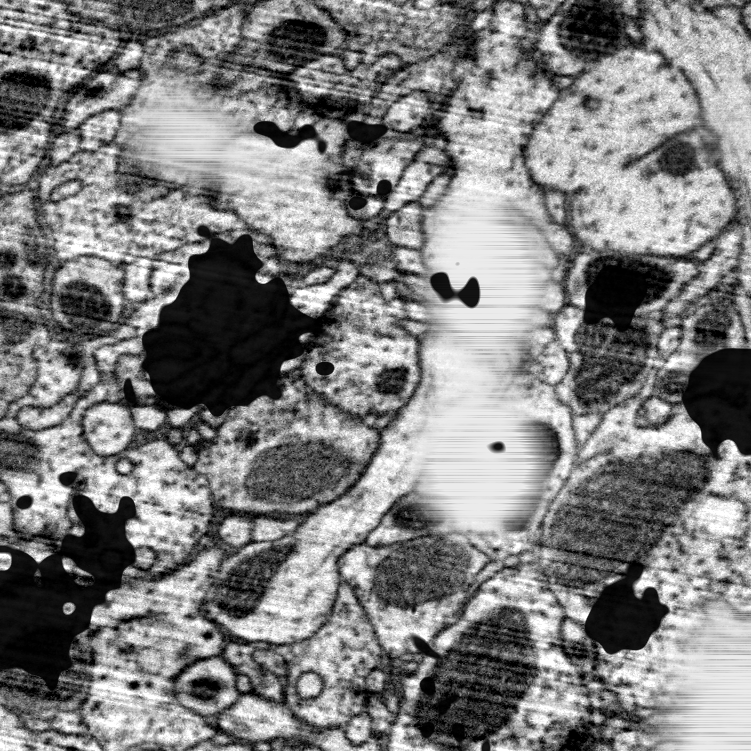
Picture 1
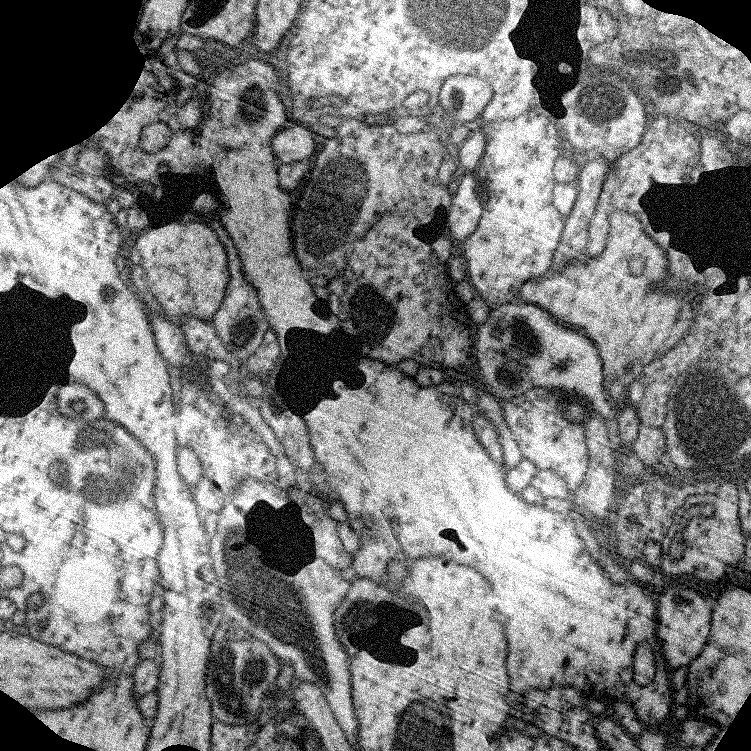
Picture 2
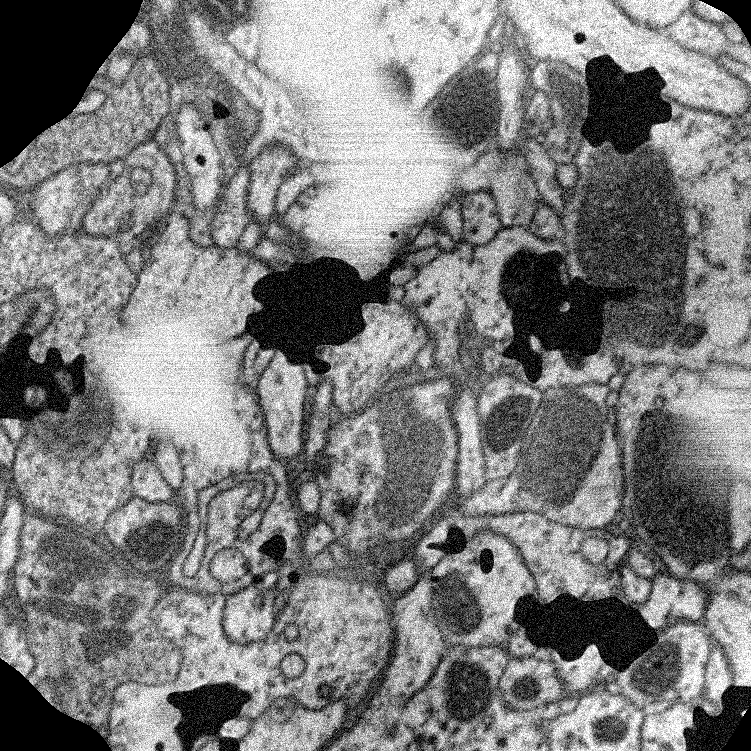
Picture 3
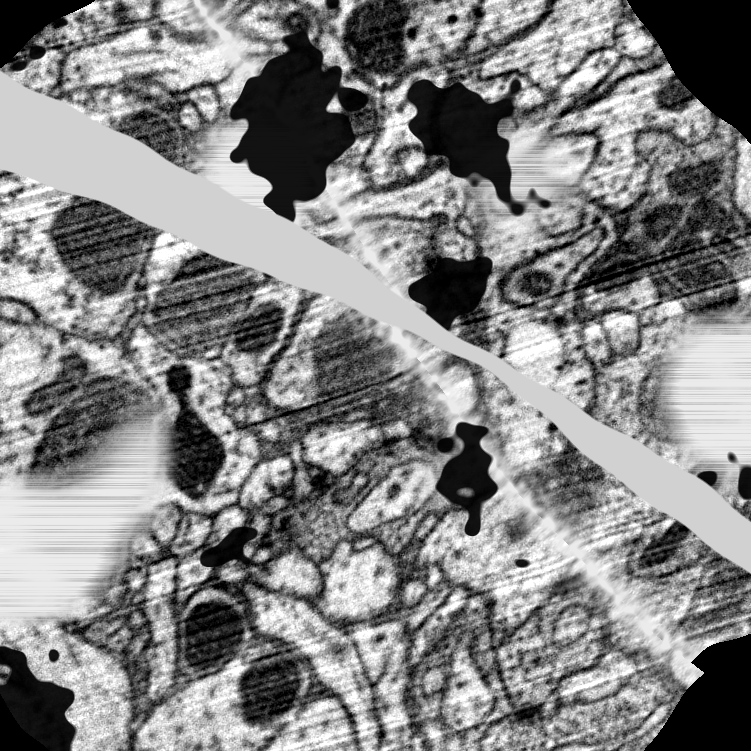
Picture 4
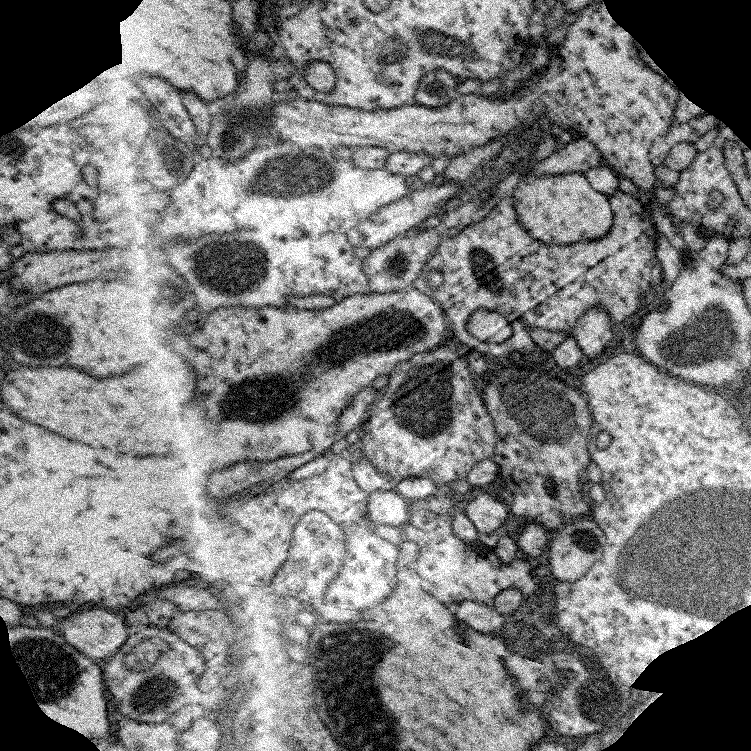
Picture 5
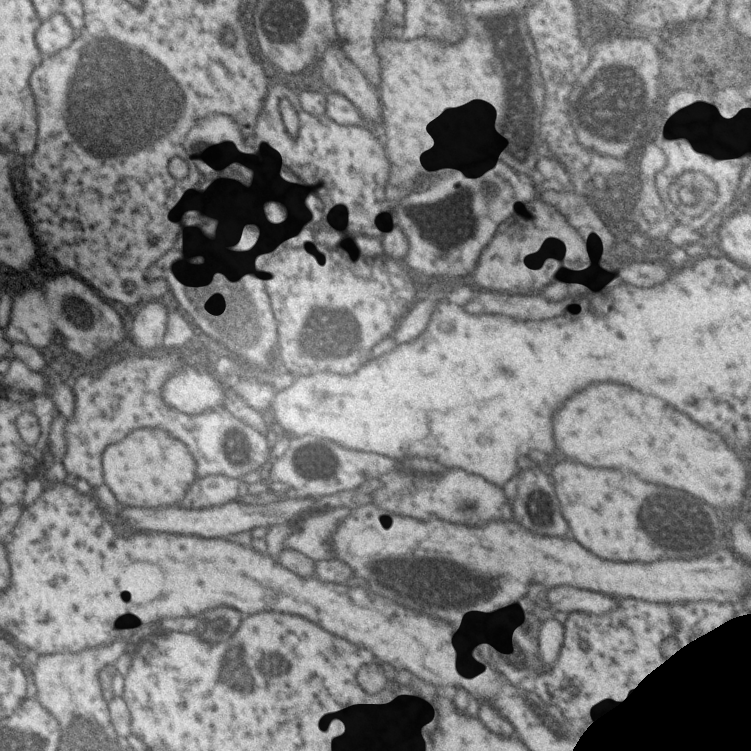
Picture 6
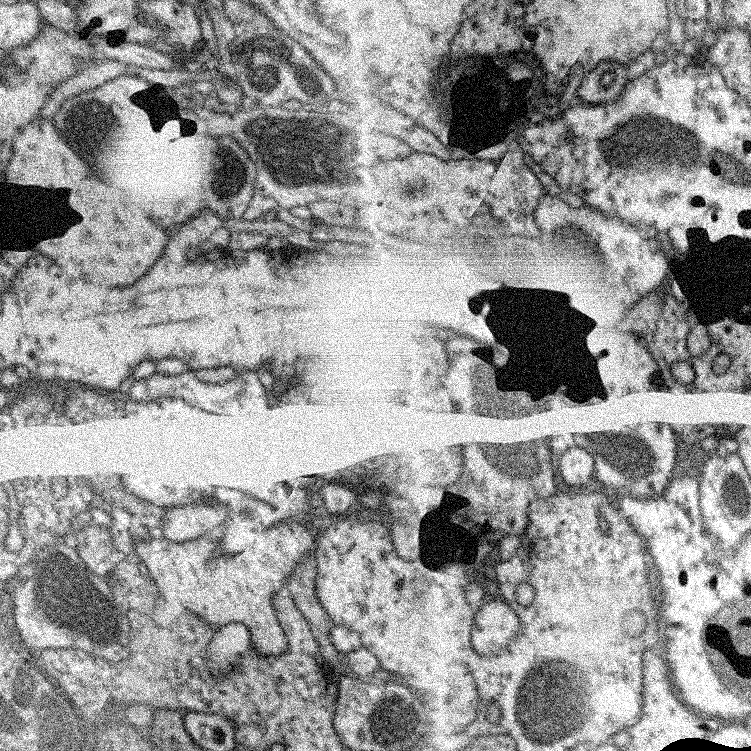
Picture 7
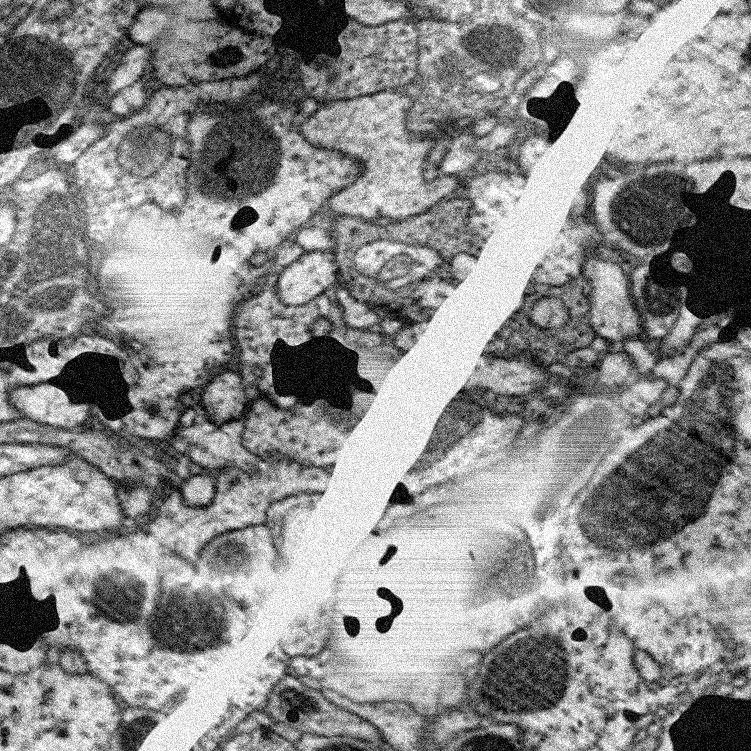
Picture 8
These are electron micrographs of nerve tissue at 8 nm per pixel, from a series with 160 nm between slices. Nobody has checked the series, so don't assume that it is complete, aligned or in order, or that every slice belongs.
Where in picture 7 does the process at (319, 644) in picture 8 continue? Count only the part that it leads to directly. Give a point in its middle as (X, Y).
(250, 305)

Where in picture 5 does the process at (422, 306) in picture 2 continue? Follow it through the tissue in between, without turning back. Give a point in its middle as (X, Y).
(429, 419)

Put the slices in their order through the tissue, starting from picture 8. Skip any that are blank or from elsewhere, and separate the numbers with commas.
8, 4, 3, 1, 7, 2, 6, 5

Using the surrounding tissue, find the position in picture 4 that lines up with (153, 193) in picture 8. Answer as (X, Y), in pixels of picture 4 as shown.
(636, 377)

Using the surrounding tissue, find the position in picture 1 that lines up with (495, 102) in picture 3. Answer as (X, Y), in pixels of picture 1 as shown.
(664, 298)

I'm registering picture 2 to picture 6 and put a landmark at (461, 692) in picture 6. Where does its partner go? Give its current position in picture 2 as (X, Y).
(169, 640)

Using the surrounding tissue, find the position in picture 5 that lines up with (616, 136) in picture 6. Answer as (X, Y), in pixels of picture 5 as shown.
(234, 687)

